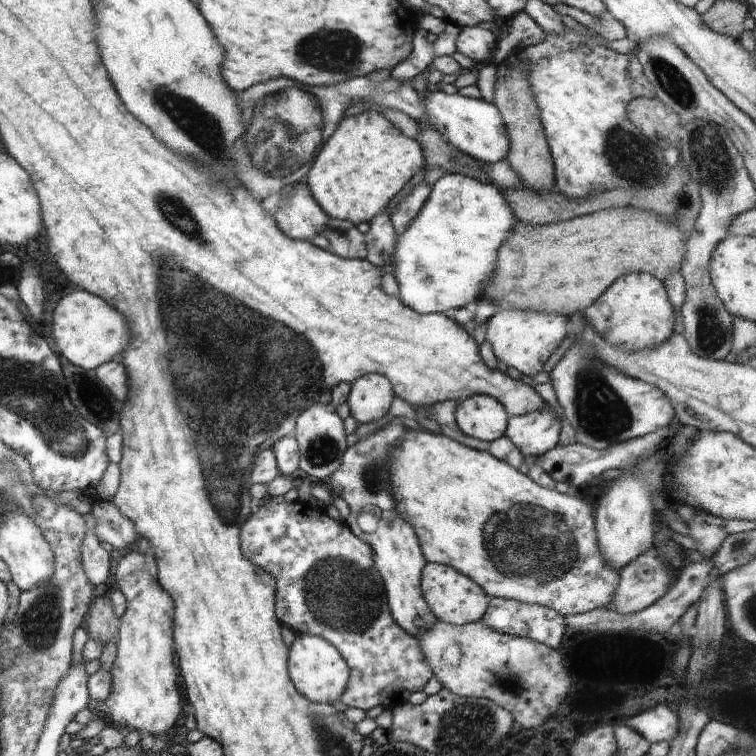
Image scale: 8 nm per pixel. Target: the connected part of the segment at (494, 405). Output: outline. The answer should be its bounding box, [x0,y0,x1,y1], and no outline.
[455,395,510,444]

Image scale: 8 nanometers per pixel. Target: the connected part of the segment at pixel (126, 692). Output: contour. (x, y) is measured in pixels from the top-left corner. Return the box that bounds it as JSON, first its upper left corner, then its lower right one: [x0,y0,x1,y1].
[103,548,183,736]

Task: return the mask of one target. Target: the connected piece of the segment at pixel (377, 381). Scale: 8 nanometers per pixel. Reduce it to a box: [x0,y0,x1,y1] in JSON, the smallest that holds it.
[347,374,394,424]

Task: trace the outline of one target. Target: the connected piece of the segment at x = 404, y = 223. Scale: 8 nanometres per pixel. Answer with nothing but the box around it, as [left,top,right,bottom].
[391,182,431,235]

